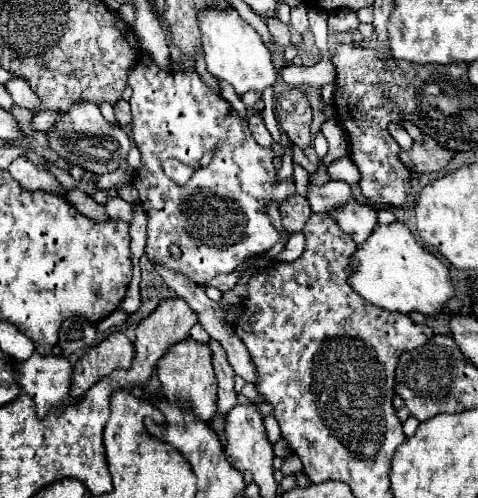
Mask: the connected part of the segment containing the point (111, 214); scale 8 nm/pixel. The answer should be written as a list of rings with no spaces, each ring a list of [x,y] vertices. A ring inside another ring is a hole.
[[[110,196],[110,198],[104,202],[104,210],[106,210],[106,216],[108,216],[108,218],[132,222],[132,204],[124,202],[124,200],[118,198],[118,196],[114,196],[114,198]]]

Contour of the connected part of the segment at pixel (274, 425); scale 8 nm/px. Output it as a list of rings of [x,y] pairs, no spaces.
[[[274,416],[264,417],[264,426],[268,435],[268,439],[272,444],[276,444],[277,440],[281,437],[278,422]]]

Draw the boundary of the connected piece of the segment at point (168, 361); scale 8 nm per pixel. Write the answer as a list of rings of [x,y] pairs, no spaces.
[[[186,338],[186,340],[182,340],[182,342],[174,344],[174,346],[158,360],[158,364],[156,364],[156,374],[158,374],[160,382],[162,382],[162,392],[164,392],[166,398],[170,398],[170,400],[180,398],[180,402],[190,404],[192,412],[194,412],[198,418],[202,418],[202,420],[206,420],[206,422],[212,420],[212,416],[214,416],[214,412],[216,412],[216,388],[218,388],[218,384],[216,384],[214,366],[212,366],[212,352],[208,350],[208,344],[200,344],[200,342],[192,340],[192,338]]]

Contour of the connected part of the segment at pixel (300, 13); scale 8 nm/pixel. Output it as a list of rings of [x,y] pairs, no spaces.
[[[298,4],[296,8],[292,8],[290,14],[292,14],[292,20],[290,20],[292,28],[296,32],[304,34],[308,30],[308,6],[306,4]]]

